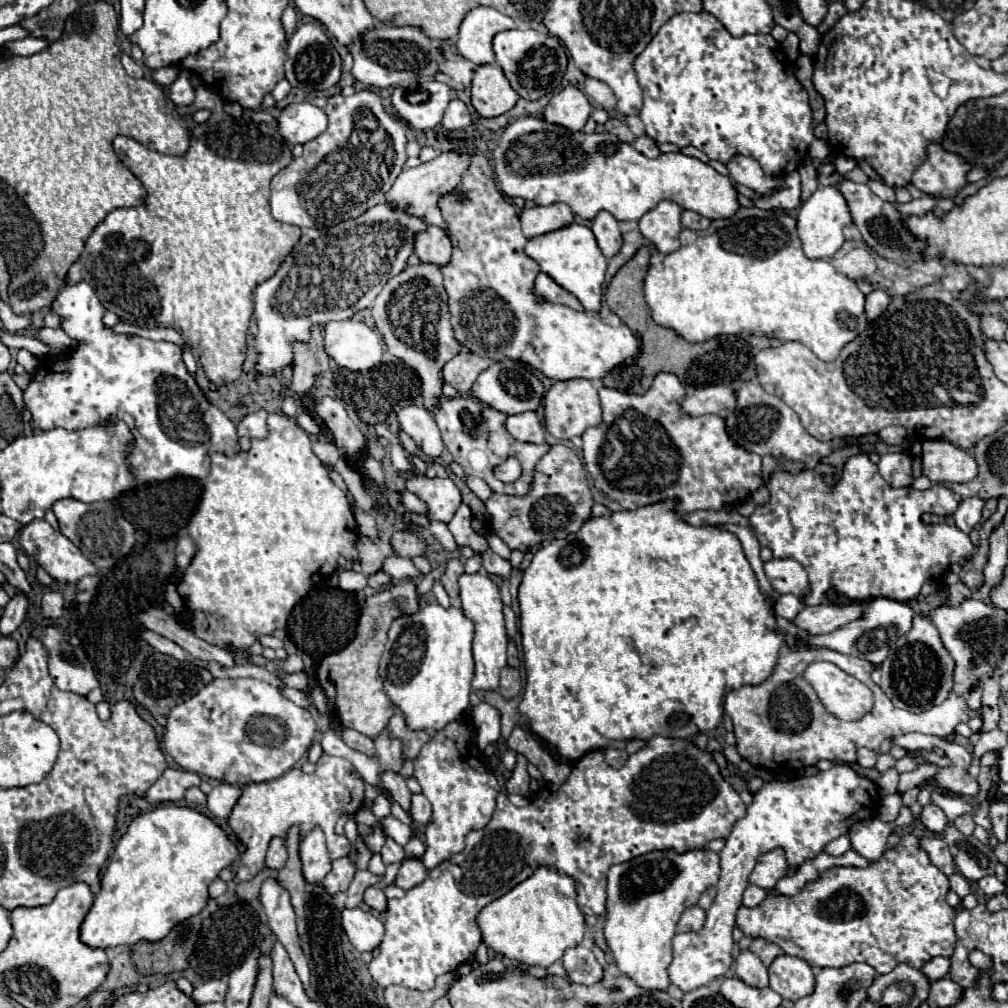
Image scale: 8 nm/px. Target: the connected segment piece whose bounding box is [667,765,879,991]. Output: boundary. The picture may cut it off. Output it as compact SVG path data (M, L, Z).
M835 765L829 771L799 777L789 783L769 781L755 795L747 807L747 815L739 819L727 837L721 855L721 875L717 883L717 897L707 909L707 921L699 931L677 933L673 937L673 961L667 975L673 985L683 991L693 991L709 981L725 975L733 963L733 927L735 913L741 907L741 897L749 885L749 875L757 863L757 857L783 847L789 865L801 865L803 861L821 853L821 849L833 839L847 835L849 827L857 821L875 815L879 805L875 783L859 777L847 765Z

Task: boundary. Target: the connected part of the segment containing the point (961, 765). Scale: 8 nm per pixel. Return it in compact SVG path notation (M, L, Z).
M949 743L949 759L951 759L951 765L941 767L937 771L935 785L941 791L953 793L953 795L959 795L959 797L977 795L979 783L965 771L965 759L971 759L971 753L957 743Z

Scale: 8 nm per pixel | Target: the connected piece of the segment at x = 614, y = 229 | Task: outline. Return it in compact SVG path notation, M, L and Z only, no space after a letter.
M601 211L593 219L591 231L595 233L599 249L603 251L605 257L613 257L613 255L619 253L619 249L621 249L621 231L619 231L619 221L611 213Z

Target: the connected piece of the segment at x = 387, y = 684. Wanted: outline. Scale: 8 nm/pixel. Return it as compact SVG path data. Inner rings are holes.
M439 603L421 607L415 615L405 615L393 621L389 629L389 639L381 657L379 675L383 679L385 693L389 695L391 703L403 713L407 719L407 727L413 731L439 731L451 721L459 719L469 709L469 693L471 693L471 679L473 679L473 623L463 615L459 607L443 609Z

